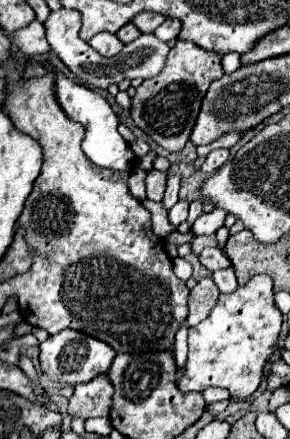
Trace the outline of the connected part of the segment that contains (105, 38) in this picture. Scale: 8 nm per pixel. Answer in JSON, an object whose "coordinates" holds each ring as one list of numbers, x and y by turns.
{"coordinates":[[98,33,98,35,94,35,88,43,90,43,100,55,104,55,104,57,114,57,114,55,118,55,118,53,122,51,122,47,124,47,124,43,122,43,116,35,112,35,112,33]]}

